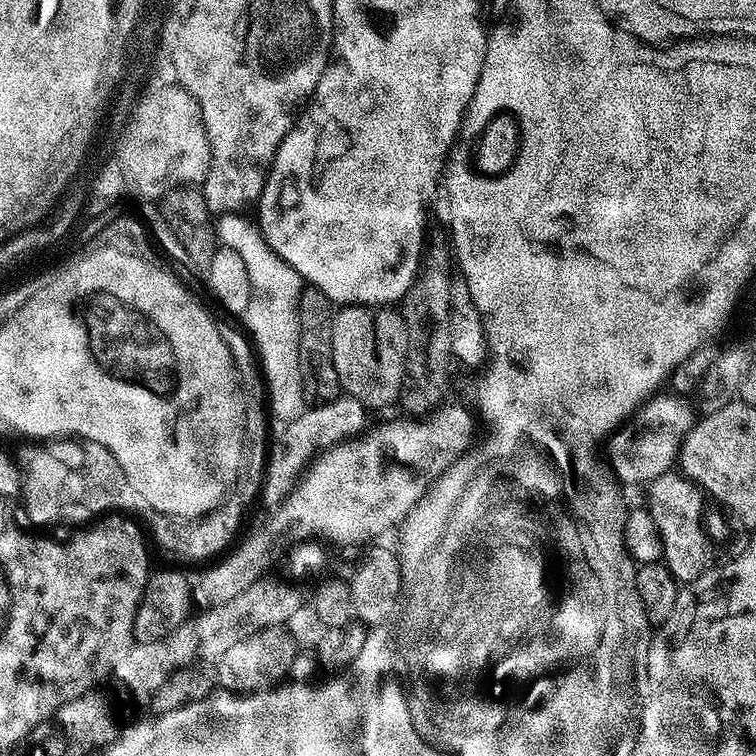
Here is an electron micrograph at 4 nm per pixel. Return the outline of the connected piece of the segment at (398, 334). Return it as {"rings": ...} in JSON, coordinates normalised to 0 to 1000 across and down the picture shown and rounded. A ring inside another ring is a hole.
{"rings":[[[463,402],[439,419],[439,467],[451,515],[483,541],[522,536],[536,516],[537,431],[519,405]]]}

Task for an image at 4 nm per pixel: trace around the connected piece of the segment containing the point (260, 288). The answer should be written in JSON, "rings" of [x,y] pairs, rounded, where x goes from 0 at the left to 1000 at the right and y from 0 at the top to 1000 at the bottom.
{"rings":[[[295,282],[286,294],[290,319],[321,339],[329,360],[331,396],[320,419],[347,493],[356,549],[370,561],[392,557],[406,544],[398,505],[397,417],[393,407],[402,374],[388,353],[352,320],[343,298],[319,282]]]}

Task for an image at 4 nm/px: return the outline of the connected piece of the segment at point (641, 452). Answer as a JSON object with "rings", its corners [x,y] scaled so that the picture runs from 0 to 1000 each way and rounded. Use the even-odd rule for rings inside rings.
{"rings":[[[868,521],[847,538],[847,544],[829,561],[808,573],[803,583],[803,612],[816,636],[825,640],[856,643],[865,632],[890,623],[899,607],[899,591],[905,589],[905,575],[918,560],[915,540],[899,521]]]}

